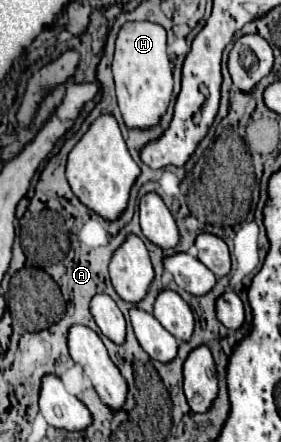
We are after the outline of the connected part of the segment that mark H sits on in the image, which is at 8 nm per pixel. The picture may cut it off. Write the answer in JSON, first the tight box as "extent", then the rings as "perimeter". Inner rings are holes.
{"extent":[112,21,172,129],"perimeter":[[[148,21],[126,23],[116,39],[116,53],[112,61],[116,81],[116,97],[122,119],[128,129],[150,129],[160,123],[172,97],[172,69],[166,53],[164,27]]]}

